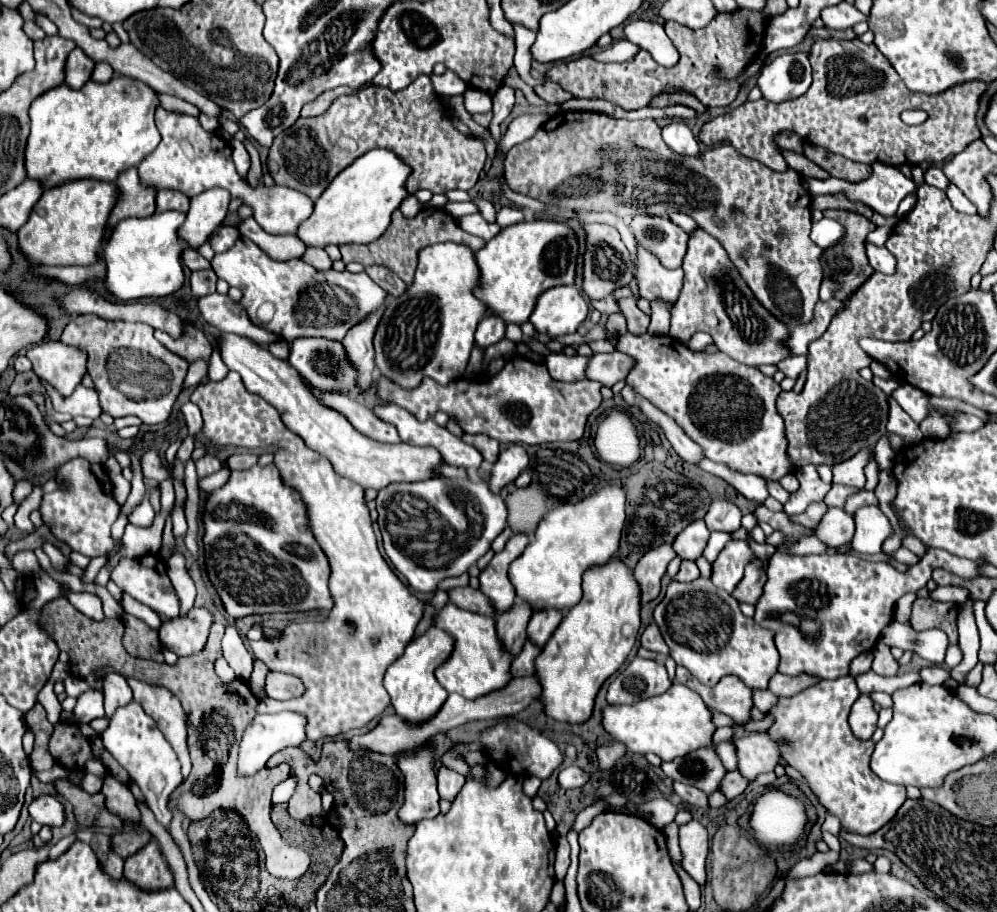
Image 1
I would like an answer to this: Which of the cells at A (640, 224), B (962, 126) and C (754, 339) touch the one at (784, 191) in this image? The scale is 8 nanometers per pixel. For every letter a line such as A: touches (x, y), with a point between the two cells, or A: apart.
A: touches (649, 215)
B: touches (748, 157)
C: touches (743, 278)

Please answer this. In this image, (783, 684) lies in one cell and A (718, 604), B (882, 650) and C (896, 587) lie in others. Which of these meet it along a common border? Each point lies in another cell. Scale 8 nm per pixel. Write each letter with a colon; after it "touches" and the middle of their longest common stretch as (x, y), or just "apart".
A: touches (770, 678)
B: apart
C: touches (799, 674)

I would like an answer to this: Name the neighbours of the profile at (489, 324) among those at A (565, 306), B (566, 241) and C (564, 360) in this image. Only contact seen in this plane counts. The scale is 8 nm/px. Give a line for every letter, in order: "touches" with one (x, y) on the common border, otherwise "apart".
A: apart
B: touches (498, 318)
C: apart

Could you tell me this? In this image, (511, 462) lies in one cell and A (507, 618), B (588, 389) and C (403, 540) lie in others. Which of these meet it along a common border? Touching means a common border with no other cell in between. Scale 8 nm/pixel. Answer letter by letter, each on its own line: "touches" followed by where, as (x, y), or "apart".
A: apart
B: touches (516, 443)
C: touches (491, 489)

